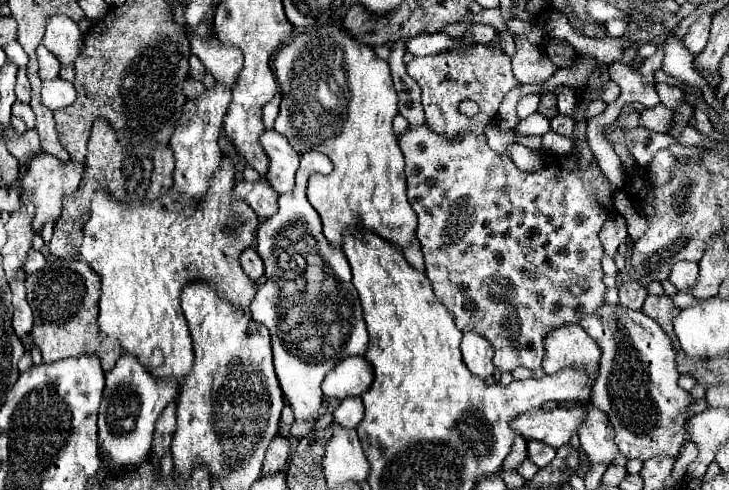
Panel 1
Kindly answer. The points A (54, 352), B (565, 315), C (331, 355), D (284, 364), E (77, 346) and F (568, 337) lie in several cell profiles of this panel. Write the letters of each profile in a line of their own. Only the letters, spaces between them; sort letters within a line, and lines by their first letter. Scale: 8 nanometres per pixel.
A E
B
C D
F

